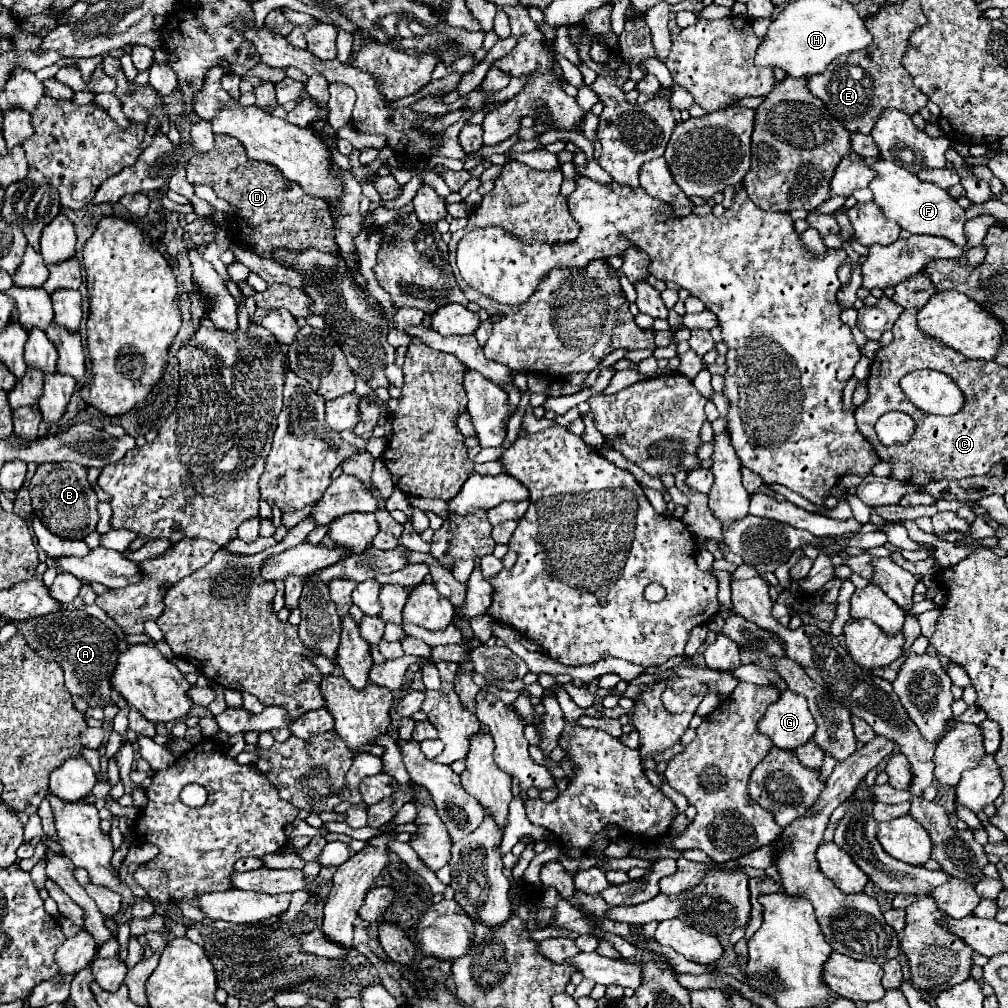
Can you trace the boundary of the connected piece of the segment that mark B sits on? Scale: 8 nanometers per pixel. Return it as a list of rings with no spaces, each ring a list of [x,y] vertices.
[[[42,463],[30,479],[28,489],[34,513],[54,535],[64,539],[84,539],[88,533],[94,531],[100,515],[98,499],[88,483],[86,467],[78,463]]]

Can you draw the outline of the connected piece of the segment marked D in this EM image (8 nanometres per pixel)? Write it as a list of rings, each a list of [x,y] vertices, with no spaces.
[[[216,135],[214,147],[210,151],[192,155],[190,163],[186,165],[186,173],[192,185],[208,185],[220,199],[230,203],[234,209],[234,215],[230,215],[226,225],[230,241],[246,247],[258,257],[272,259],[272,253],[278,249],[318,249],[340,255],[340,249],[334,241],[334,225],[328,203],[304,193],[302,187],[296,187],[296,183],[288,183],[288,179],[284,179],[276,167],[248,159],[244,147],[236,139],[228,135]]]

